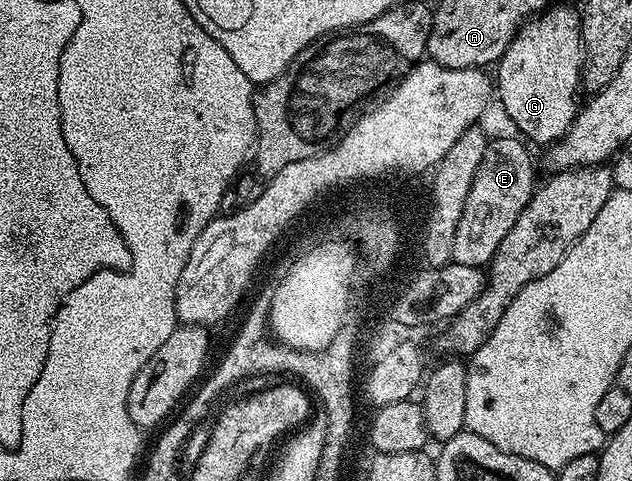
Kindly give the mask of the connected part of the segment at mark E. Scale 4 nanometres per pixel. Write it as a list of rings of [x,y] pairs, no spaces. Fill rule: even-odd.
[[[499,135],[488,144],[485,155],[477,167],[477,175],[473,175],[473,183],[469,187],[469,195],[465,199],[465,207],[461,219],[457,223],[457,235],[453,235],[452,261],[461,263],[465,267],[487,267],[490,266],[493,255],[497,247],[501,245],[501,239],[509,235],[513,223],[517,223],[517,217],[529,203],[529,199],[534,195],[537,188],[535,181],[535,165],[531,162],[531,153],[526,149],[518,136]]]

